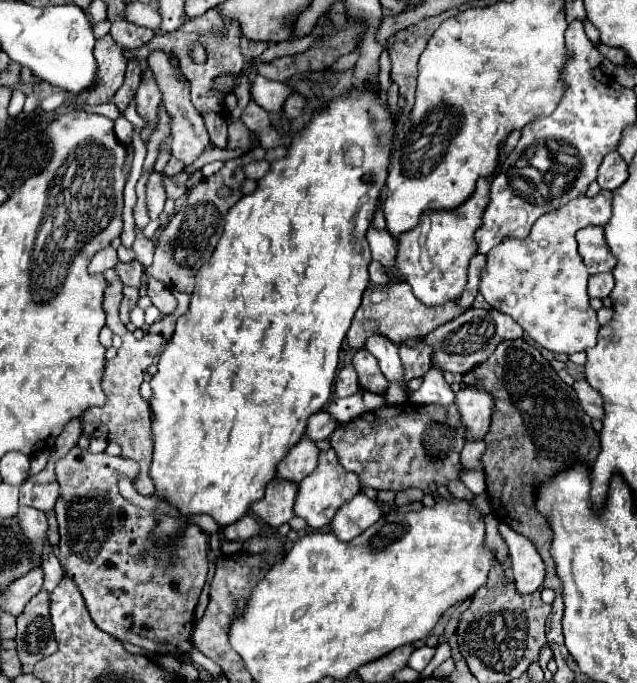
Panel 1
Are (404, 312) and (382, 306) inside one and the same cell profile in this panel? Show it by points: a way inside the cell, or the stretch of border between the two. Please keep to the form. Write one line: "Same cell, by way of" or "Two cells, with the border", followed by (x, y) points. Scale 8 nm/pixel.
Same cell, by way of (393, 309)

